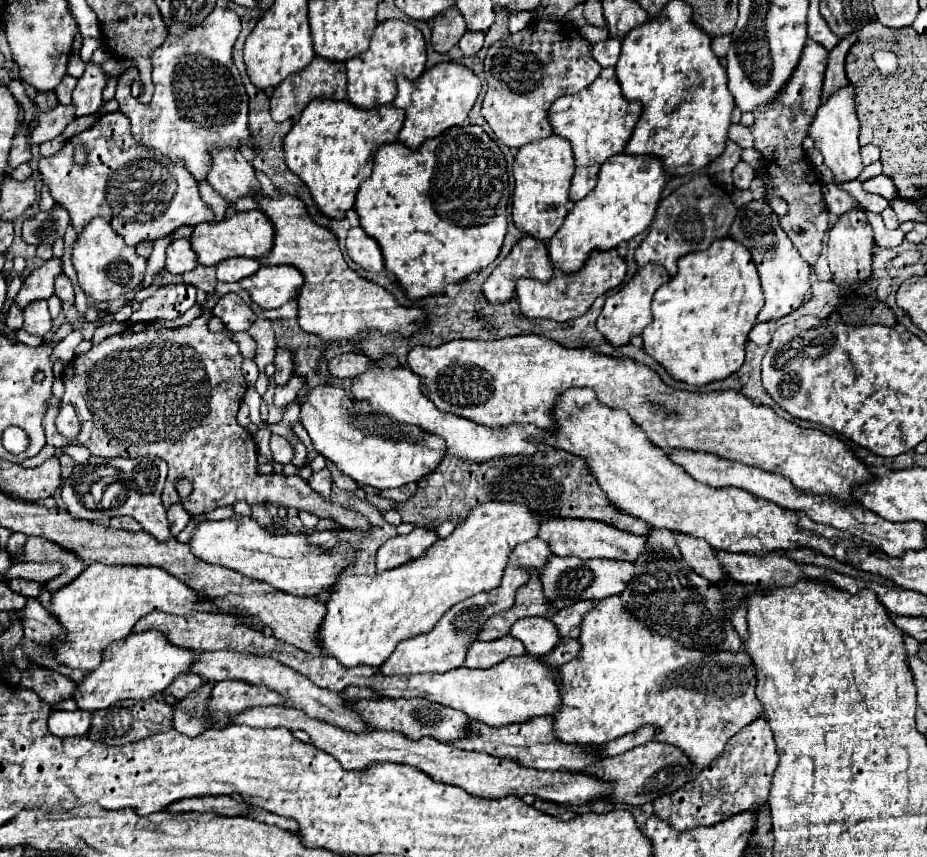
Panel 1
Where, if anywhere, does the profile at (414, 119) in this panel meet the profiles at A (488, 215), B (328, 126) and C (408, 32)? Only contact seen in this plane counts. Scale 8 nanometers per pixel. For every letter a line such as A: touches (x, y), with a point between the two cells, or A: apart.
A: touches (430, 137)
B: touches (404, 118)
C: touches (406, 77)

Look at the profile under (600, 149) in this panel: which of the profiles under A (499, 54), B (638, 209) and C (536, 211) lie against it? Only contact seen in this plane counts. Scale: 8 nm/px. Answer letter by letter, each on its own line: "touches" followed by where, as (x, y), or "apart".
A: touches (567, 95)
B: touches (597, 175)
C: touches (573, 163)

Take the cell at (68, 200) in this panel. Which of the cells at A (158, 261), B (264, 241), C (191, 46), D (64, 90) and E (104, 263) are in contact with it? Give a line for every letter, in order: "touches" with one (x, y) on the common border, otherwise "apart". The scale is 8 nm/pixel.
A: touches (161, 237)
B: touches (202, 222)
C: touches (156, 149)
D: apart
E: touches (110, 227)

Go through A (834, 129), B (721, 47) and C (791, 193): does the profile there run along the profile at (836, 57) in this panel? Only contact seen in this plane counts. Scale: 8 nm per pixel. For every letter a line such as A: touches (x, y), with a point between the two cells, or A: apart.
A: touches (834, 91)
B: apart
C: touches (823, 74)

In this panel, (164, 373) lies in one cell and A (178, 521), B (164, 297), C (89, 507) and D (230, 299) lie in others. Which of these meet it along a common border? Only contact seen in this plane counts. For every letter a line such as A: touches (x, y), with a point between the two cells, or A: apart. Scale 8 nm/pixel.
A: touches (183, 504)
B: touches (139, 322)
C: touches (139, 457)
D: touches (214, 306)

